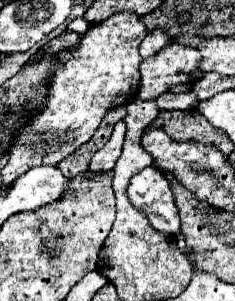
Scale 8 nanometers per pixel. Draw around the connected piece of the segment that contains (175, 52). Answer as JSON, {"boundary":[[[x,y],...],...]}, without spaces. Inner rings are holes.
{"boundary":[[[170,43],[156,57],[144,59],[140,69],[142,79],[138,97],[144,101],[156,99],[158,95],[166,93],[172,85],[192,83],[190,75],[202,75],[196,69],[198,61],[200,51],[194,51],[192,47],[184,47],[178,43]]]}

